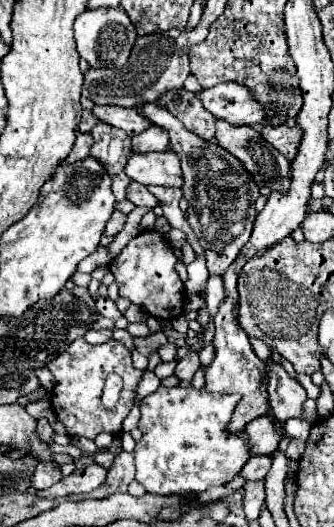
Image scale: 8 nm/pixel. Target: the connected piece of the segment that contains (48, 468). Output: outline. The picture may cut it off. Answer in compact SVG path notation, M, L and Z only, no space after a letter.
M39 462L35 468L35 474L31 478L31 486L35 490L43 490L43 488L51 488L55 482L59 482L61 476L61 466L53 464L53 462Z

